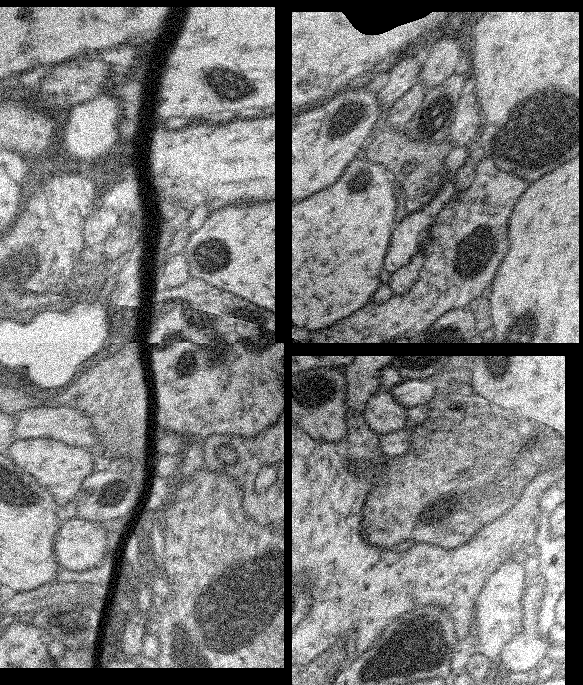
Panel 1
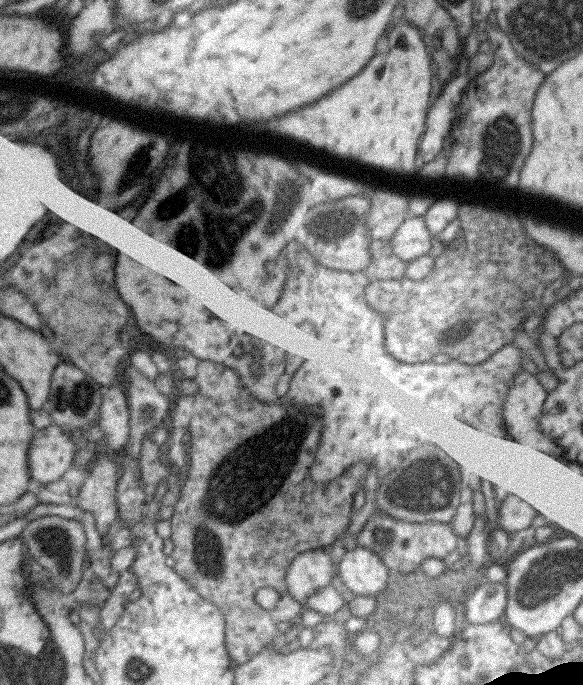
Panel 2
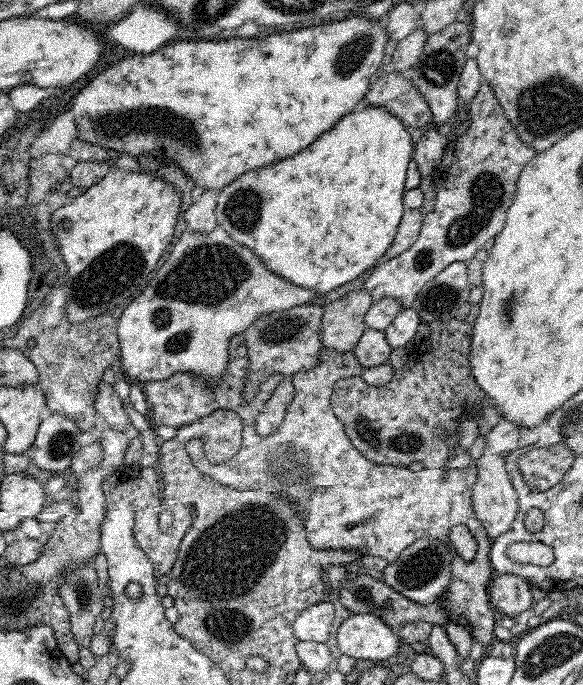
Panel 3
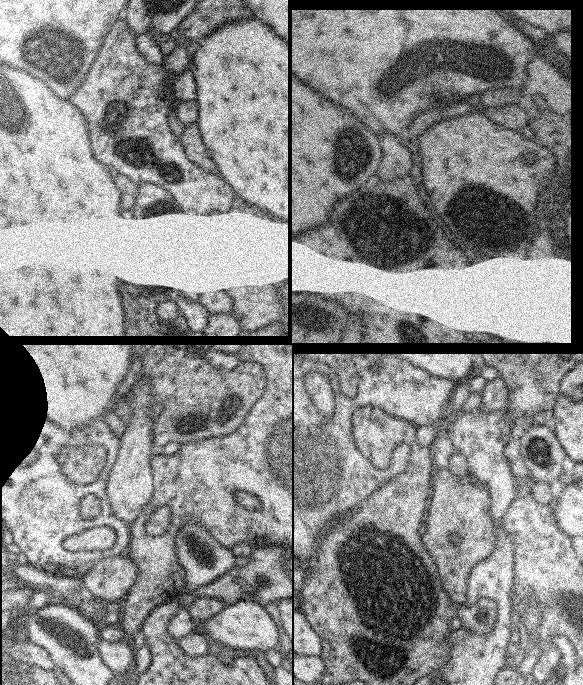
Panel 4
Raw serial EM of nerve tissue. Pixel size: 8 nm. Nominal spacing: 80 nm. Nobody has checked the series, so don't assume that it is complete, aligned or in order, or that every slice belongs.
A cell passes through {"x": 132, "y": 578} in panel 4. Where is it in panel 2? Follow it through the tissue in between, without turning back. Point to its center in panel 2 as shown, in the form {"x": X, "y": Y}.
{"x": 515, "y": 513}

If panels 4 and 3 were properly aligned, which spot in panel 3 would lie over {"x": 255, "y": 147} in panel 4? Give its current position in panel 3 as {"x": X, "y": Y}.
{"x": 344, "y": 237}

